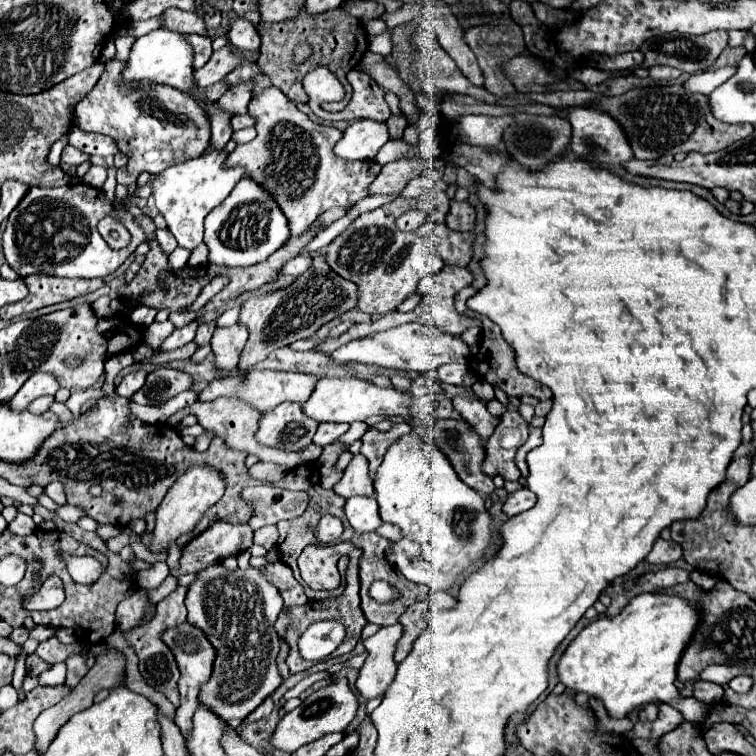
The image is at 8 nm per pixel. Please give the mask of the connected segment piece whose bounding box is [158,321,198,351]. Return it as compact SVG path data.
M192 321L192 323L184 325L182 329L176 329L170 337L166 337L166 339L162 341L162 345L158 347L158 351L174 351L174 349L190 343L190 341L194 339L194 333L196 333L197 328L198 322Z

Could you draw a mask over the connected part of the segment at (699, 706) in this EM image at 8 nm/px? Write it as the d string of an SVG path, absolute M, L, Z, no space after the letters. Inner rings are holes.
M652 593L636 595L614 619L608 617L596 619L594 623L590 623L586 629L580 631L580 635L566 647L566 651L560 655L556 663L558 683L562 683L568 693L586 693L588 697L600 699L612 719L624 719L630 711L634 711L640 705L668 703L676 707L686 721L702 723L708 717L710 705L694 697L682 697L678 687L674 687L676 665L680 661L684 647L688 645L688 639L692 637L692 631L696 629L698 619L700 619L700 607L696 603L688 603L678 597L652 595Z

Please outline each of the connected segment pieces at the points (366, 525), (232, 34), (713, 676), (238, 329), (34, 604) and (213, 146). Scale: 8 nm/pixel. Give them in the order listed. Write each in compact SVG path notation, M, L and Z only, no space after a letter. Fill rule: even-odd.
M350 497L346 499L344 505L344 513L350 521L350 525L358 531L358 533L366 533L366 531L374 531L376 527L380 527L382 519L378 515L378 503L374 497Z
M238 19L232 25L232 29L228 31L228 39L230 39L230 45L248 53L256 53L260 49L260 35L254 29L254 25L246 19Z
M712 665L712 667L706 667L704 673L700 675L700 679L704 681L712 681L712 683L718 683L718 685L726 685L732 677L736 677L740 671L736 667L720 667L720 665Z
M242 323L230 327L216 327L212 335L212 351L216 355L218 369L234 369L238 365L238 355L248 339L248 329Z
M52 575L48 577L42 587L28 599L24 599L24 607L30 611L40 611L40 609L54 609L64 601L64 587L60 577Z
M212 115L210 119L210 151L220 151L230 141L232 129L230 129L230 115Z

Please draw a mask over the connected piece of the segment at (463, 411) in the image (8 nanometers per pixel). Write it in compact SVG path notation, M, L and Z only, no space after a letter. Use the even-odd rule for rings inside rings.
M470 395L470 397L454 397L452 403L460 411L460 415L478 431L478 435L484 441L492 435L494 427L498 425L498 417L492 417L488 413L484 401L480 401L478 397Z

